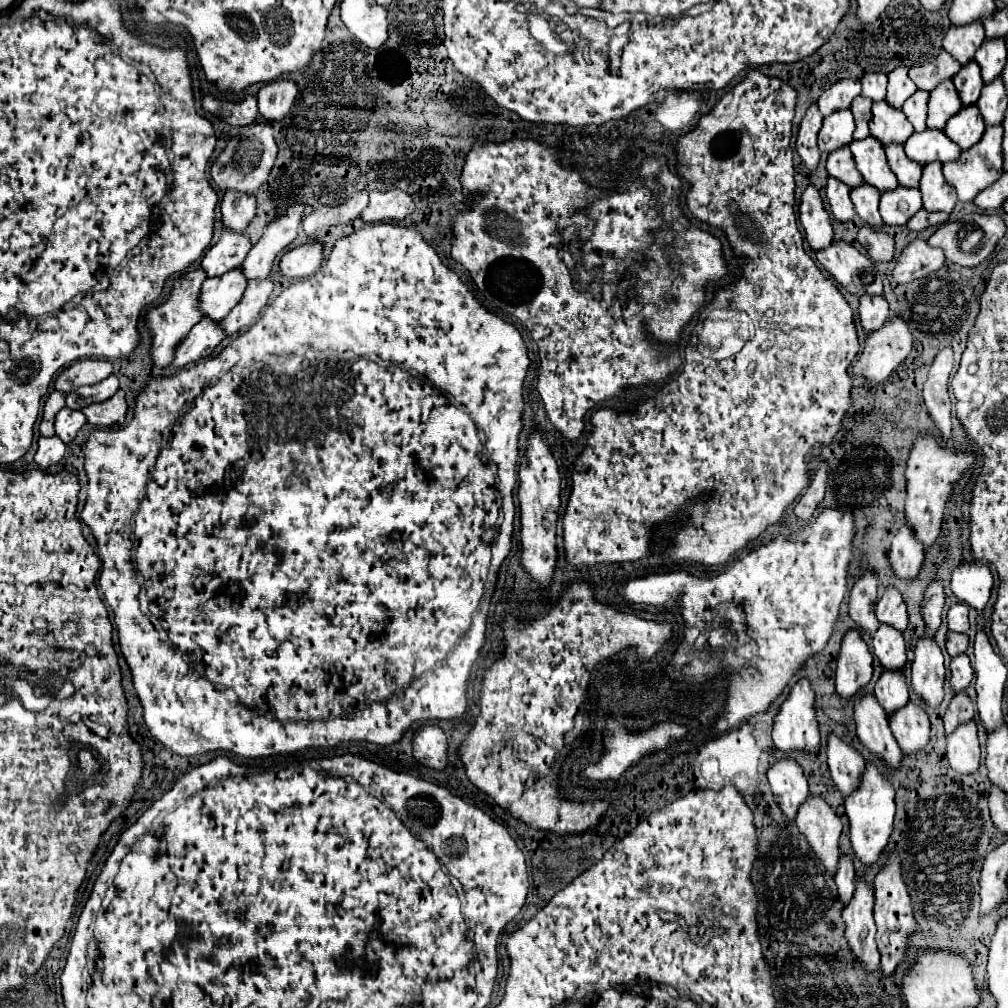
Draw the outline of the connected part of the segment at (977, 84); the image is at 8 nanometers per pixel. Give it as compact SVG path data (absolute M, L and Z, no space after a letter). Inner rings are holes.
M972 62L972 66L964 66L952 82L954 82L954 86L960 94L960 100L966 108L974 106L978 102L980 92L984 88L984 82L980 78L980 66L976 66L976 62Z

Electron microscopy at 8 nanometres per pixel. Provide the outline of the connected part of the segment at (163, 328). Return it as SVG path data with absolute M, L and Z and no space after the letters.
M192 270L182 274L180 278L174 280L172 292L170 296L156 308L150 308L146 314L146 328L152 334L152 342L150 342L150 358L152 364L162 370L168 366L168 362L172 362L172 350L176 346L176 342L180 342L180 338L184 338L184 334L188 334L188 330L202 320L200 310L196 310L196 302L198 302L198 290L204 282L204 272L202 270Z

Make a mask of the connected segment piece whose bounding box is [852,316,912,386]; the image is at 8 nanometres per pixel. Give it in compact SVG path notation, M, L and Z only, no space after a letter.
M894 316L876 334L868 334L864 352L852 366L852 374L864 378L870 386L884 382L896 366L900 366L912 350L912 334L908 324Z

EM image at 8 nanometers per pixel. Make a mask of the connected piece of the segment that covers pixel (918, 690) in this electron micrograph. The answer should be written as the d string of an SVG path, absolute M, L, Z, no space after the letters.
M932 638L918 640L912 662L912 690L930 708L944 700L944 658Z

